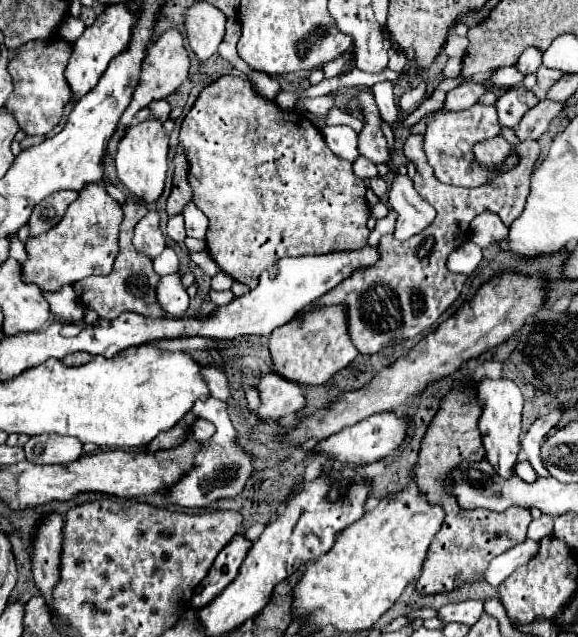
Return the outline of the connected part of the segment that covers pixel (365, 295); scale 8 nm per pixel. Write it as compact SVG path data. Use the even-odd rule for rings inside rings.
M409 136L405 142L405 156L417 164L417 174L413 178L413 186L421 198L425 198L433 208L437 210L435 220L431 226L427 226L423 232L415 234L413 238L399 242L393 234L387 234L379 240L379 260L371 266L357 268L349 278L339 282L333 290L323 294L319 300L315 300L311 306L303 308L299 316L303 316L309 310L321 308L321 306L333 306L343 304L347 310L347 332L351 342L361 354L377 354L385 346L415 338L421 332L429 330L441 314L457 300L461 294L461 288L467 280L465 274L449 272L445 262L451 250L461 246L461 242L467 240L467 228L469 222L485 212L491 210L501 216L505 226L509 226L523 210L525 198L529 194L529 176L541 156L541 148L537 140L525 140L519 146L511 146L503 136L479 142L475 148L477 160L483 166L495 168L497 164L505 162L505 158L511 152L519 154L519 164L503 174L497 174L489 186L479 188L457 188L441 184L433 178L433 172L429 170L429 164L425 162L425 154L421 150L421 136Z

